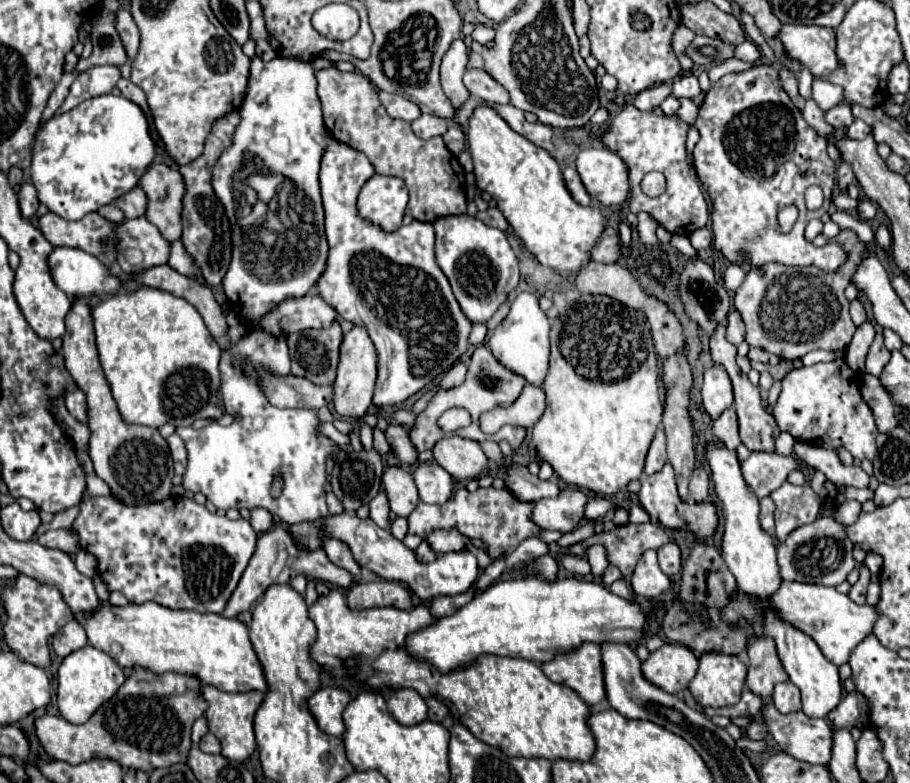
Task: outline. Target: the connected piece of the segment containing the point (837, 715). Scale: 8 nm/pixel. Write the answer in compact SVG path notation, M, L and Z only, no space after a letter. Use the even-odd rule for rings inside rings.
M859 691L847 693L839 707L827 715L827 719L831 729L865 729L869 723L869 703Z

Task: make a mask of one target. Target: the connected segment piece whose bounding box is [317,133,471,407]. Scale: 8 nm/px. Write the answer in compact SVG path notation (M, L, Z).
M327 133L327 151L321 161L321 195L325 205L325 233L329 241L327 271L321 275L317 287L319 295L347 321L365 327L375 349L377 349L377 385L373 395L375 407L395 407L413 393L421 391L425 385L437 381L451 365L467 351L471 321L463 315L445 273L439 269L433 253L435 233L431 223L413 221L413 227L399 227L399 231L385 233L373 223L359 219L357 215L357 195L361 187L375 175L369 159L343 145Z

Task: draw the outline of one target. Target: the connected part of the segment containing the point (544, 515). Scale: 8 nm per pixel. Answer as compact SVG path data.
M561 489L557 497L537 501L531 519L535 519L541 529L555 529L565 535L585 519L585 505L587 495L581 489Z

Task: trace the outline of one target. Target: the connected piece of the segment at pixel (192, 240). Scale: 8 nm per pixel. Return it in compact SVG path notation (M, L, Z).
M231 111L225 117L217 119L205 139L203 153L195 161L191 161L187 165L171 163L171 166L183 175L185 185L187 185L187 195L183 199L183 215L181 215L183 217L183 237L181 239L185 243L187 251L193 255L195 263L201 267L201 275L203 275L205 283L209 283L211 287L219 285L223 281L223 275L227 273L227 267L231 263L231 249L233 249L231 225L229 225L225 207L221 205L221 201L217 199L217 195L211 187L211 165L217 163L221 151L227 147L227 143L231 143L231 135L233 135L233 129L237 127L237 123L239 123L237 111Z

